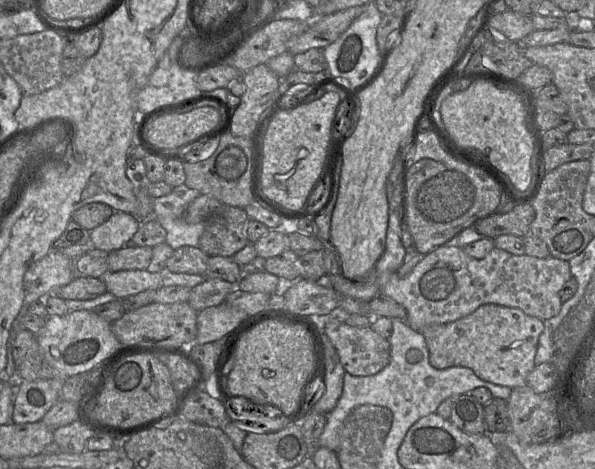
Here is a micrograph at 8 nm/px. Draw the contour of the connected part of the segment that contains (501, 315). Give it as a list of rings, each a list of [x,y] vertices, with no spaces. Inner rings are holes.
[[[484,304],[456,321],[416,331],[420,331],[426,339],[430,363],[434,368],[467,367],[484,381],[514,389],[527,385],[527,376],[536,366],[535,355],[543,330],[544,320],[519,308]]]

